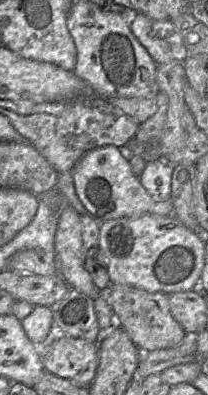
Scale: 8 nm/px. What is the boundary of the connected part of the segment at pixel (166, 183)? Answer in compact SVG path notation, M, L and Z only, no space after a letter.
M165 160L150 161L146 163L142 174L138 177L156 202L164 202L171 198L173 166Z

